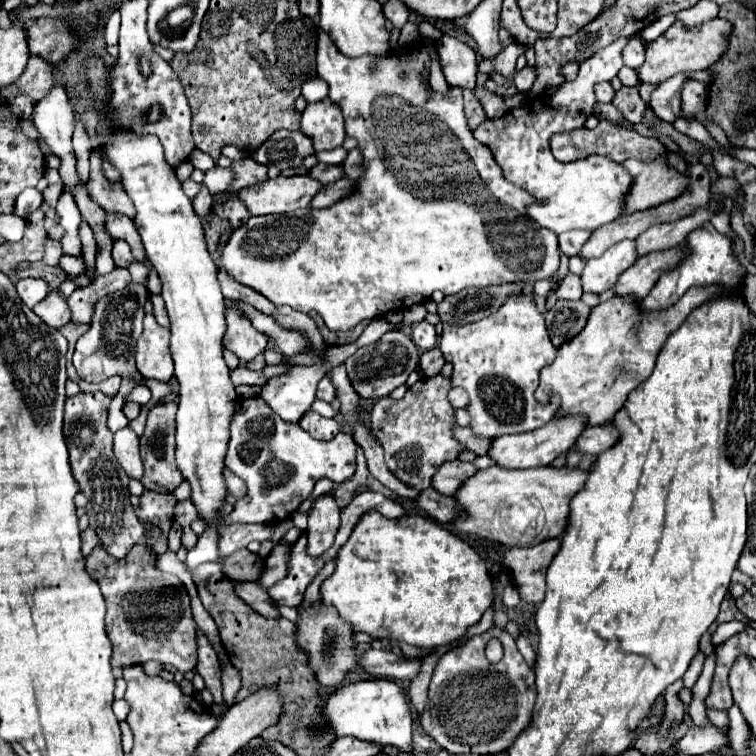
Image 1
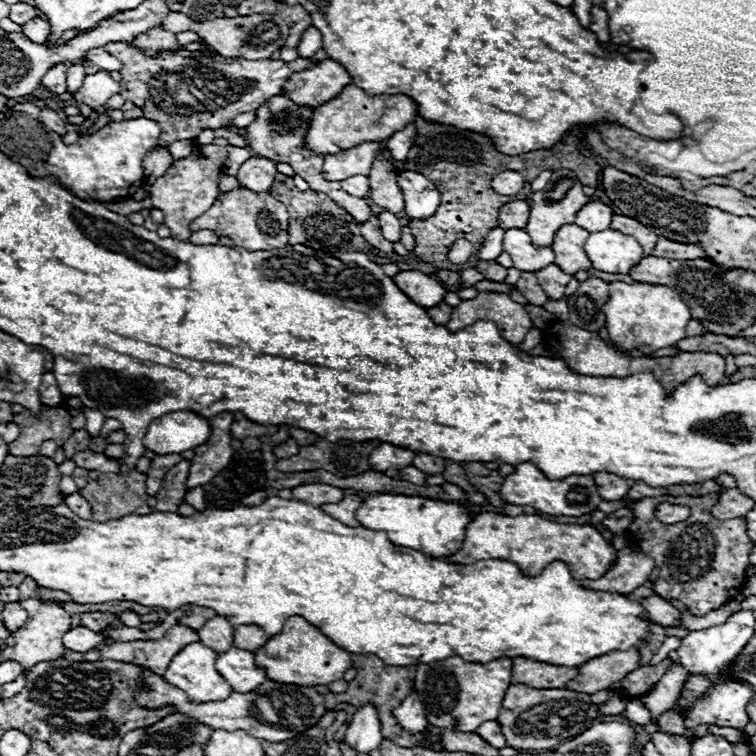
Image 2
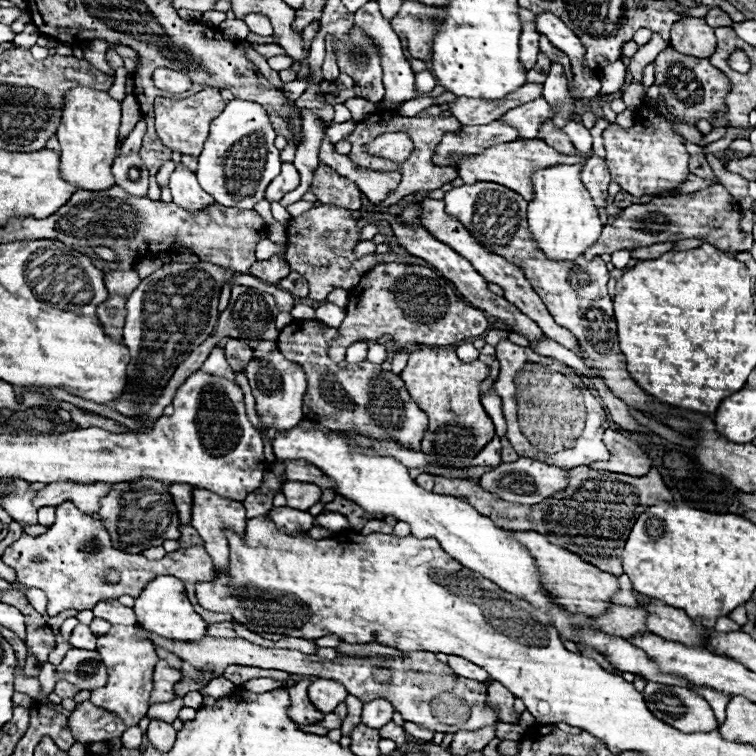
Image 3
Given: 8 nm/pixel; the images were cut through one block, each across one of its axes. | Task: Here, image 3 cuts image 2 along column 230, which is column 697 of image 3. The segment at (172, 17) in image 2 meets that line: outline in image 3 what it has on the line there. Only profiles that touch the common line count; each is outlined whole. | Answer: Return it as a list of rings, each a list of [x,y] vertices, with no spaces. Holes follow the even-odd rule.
[[[682,18],[672,24],[670,46],[688,56],[710,58],[716,48],[714,28],[710,28],[704,18]]]

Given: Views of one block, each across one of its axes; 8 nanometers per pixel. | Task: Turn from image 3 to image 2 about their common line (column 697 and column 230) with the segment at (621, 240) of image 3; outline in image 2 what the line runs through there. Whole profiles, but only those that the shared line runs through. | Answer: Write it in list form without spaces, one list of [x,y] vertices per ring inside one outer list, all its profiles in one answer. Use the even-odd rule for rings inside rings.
[[[238,188],[232,192],[222,192],[220,198],[196,220],[192,220],[190,230],[214,230],[218,236],[228,236],[246,250],[274,250],[288,244],[288,210],[270,192],[252,192]]]

